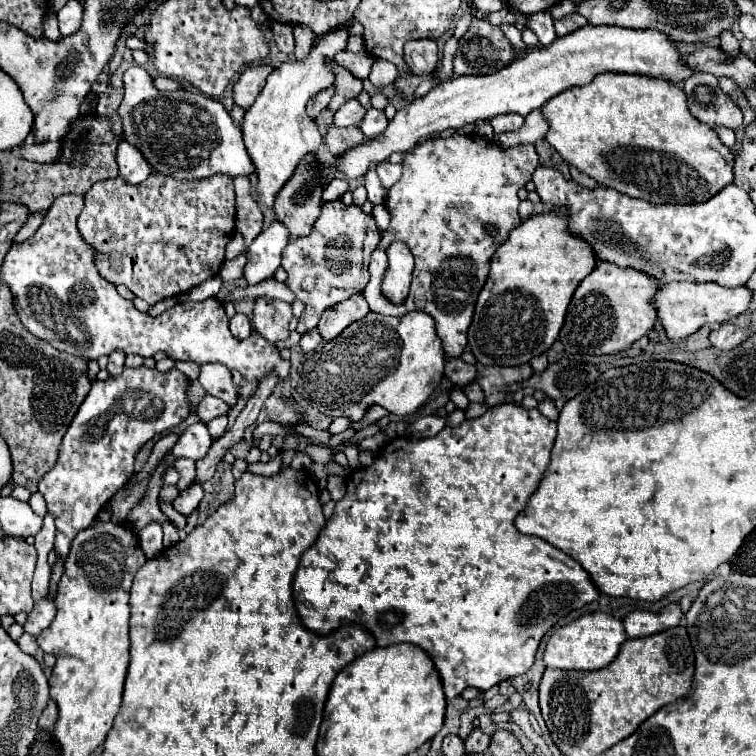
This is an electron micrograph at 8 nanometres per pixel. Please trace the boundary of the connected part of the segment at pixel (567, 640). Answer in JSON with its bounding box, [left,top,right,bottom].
[545,613,627,671]

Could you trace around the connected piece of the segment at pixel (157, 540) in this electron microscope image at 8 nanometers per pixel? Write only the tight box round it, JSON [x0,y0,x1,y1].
[139,521,163,559]

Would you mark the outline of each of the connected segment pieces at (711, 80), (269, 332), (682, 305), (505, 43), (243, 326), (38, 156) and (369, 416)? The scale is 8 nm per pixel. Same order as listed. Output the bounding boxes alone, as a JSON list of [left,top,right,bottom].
[[683,73,743,129],[253,297,291,343],[651,283,751,341],[453,19,513,75],[231,313,251,339],[21,139,61,163],[350,405,389,430]]

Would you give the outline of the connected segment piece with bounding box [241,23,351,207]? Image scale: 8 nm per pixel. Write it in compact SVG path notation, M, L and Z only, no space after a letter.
M349 23L337 31L329 31L329 35L323 35L323 39L315 39L311 45L311 51L301 61L285 61L273 73L267 77L267 85L263 87L257 101L251 105L251 109L245 113L243 119L243 137L245 147L253 159L253 165L257 169L257 193L259 201L265 207L273 207L277 191L287 183L287 179L293 175L295 167L311 153L317 151L323 137L311 117L305 113L307 101L325 91L333 85L335 73L327 65L339 51L345 51L347 39L349 39Z

